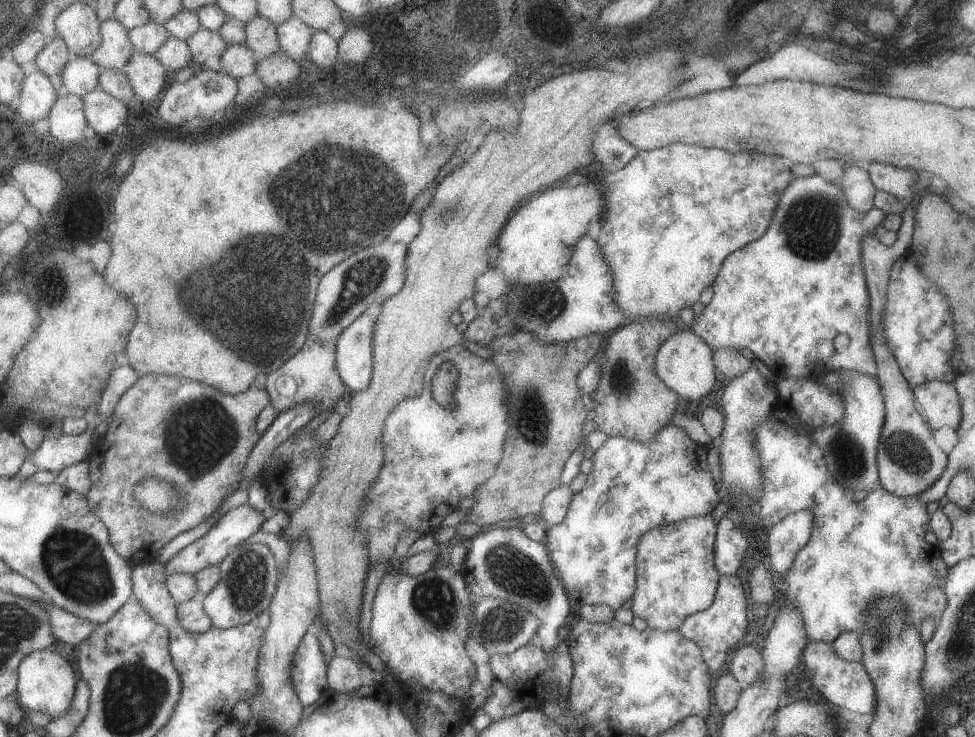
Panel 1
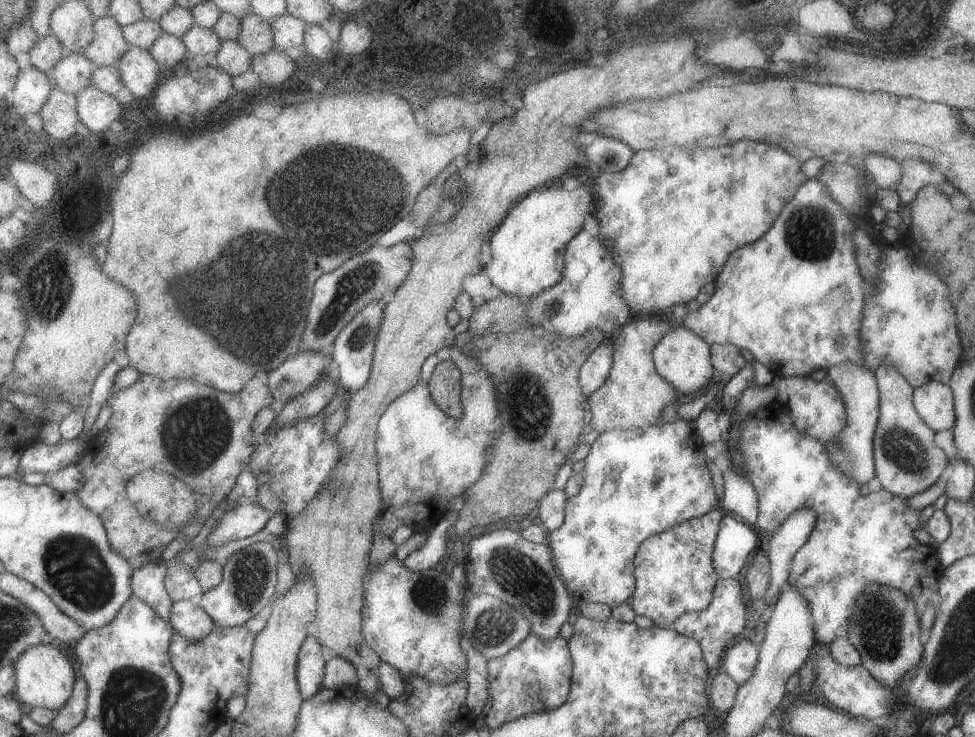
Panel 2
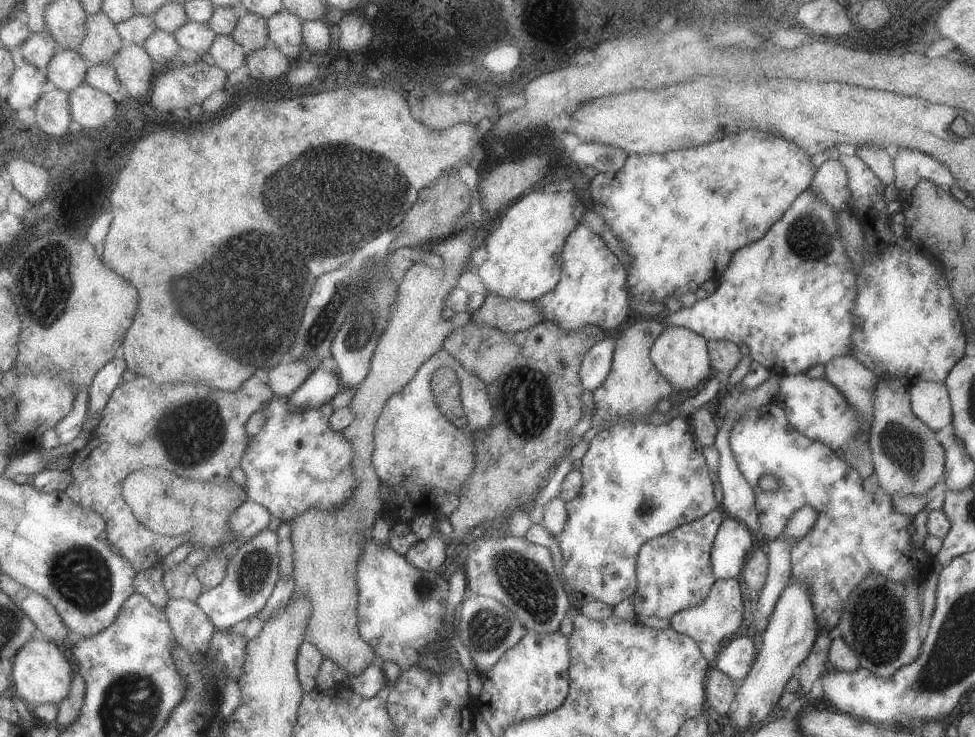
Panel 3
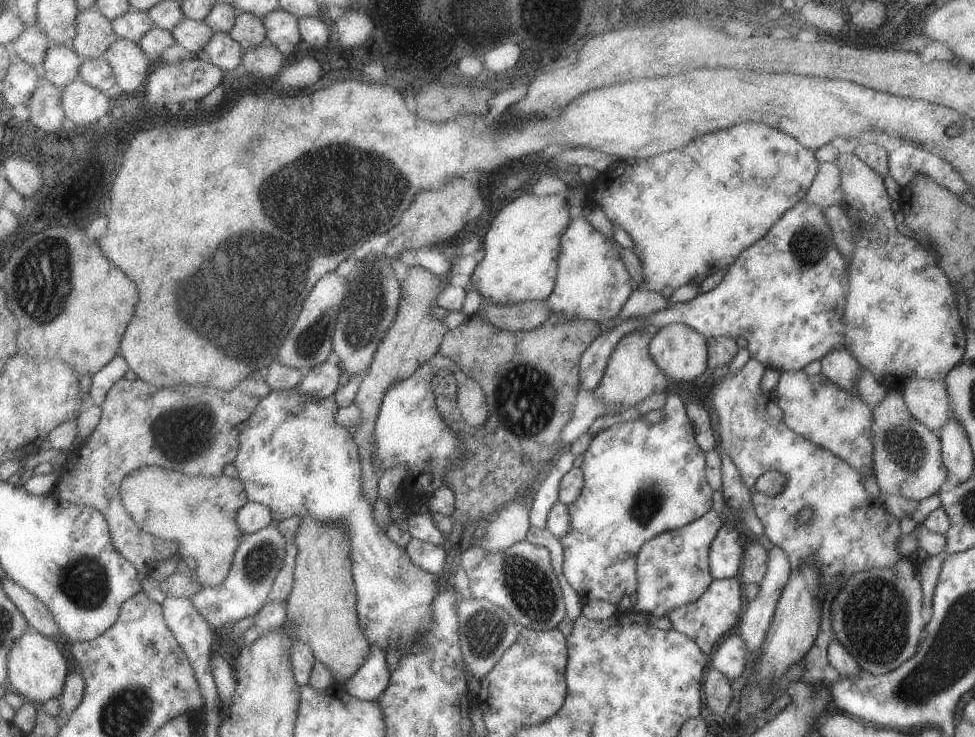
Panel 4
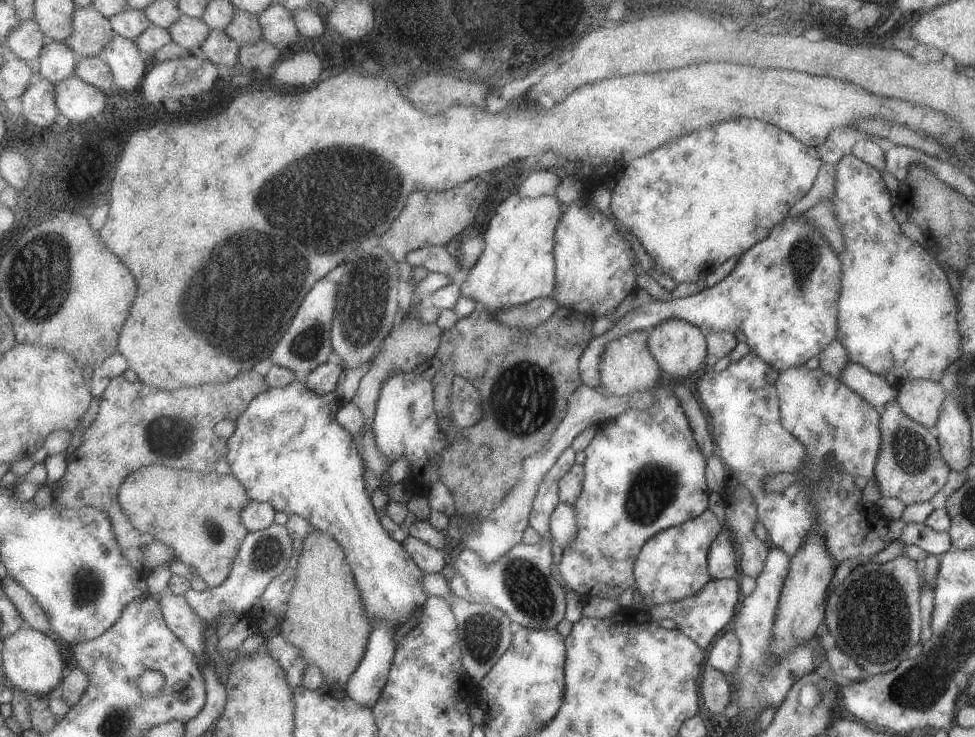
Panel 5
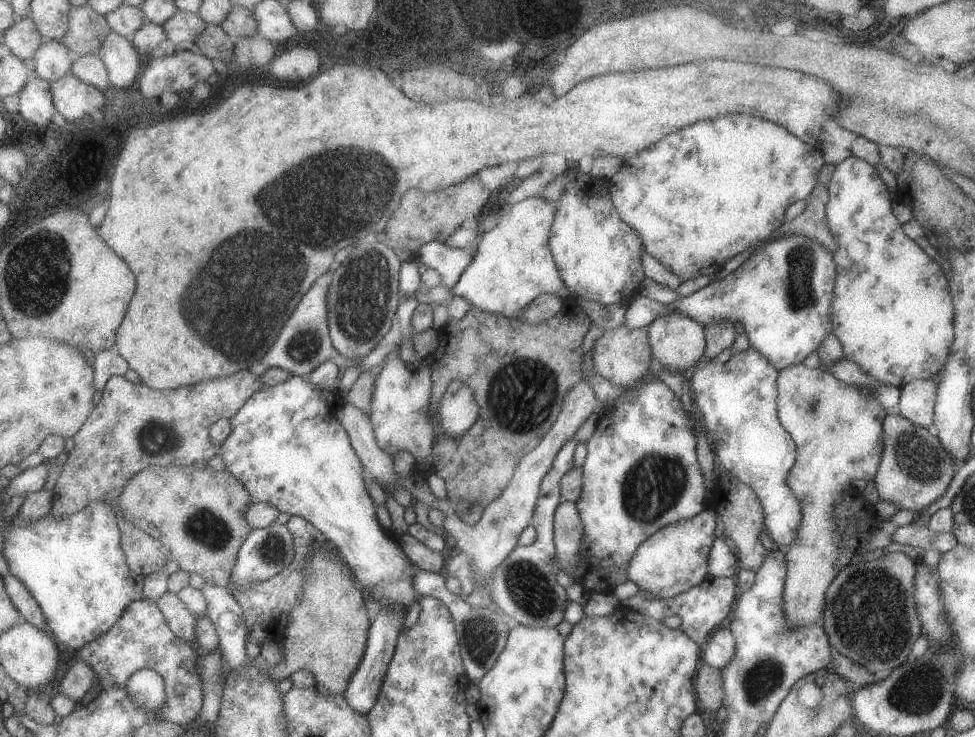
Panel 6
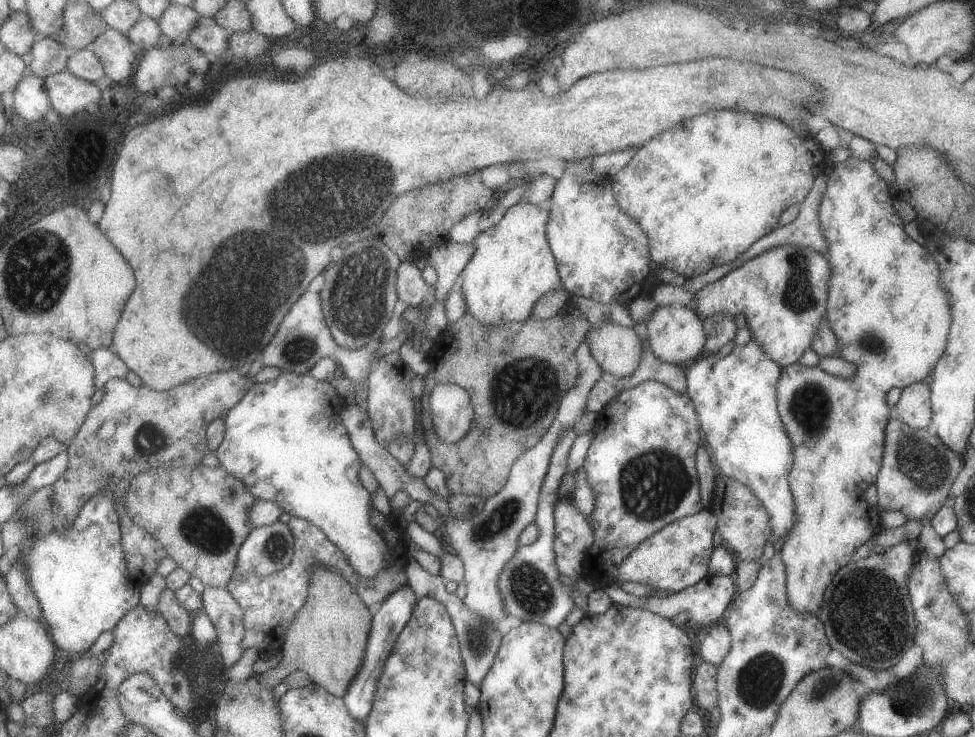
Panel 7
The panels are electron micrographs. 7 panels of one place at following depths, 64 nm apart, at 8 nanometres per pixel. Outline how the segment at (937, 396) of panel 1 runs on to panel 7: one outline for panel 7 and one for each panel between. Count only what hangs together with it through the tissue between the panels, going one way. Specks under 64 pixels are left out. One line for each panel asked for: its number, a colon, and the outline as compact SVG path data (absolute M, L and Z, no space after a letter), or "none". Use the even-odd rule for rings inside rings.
2: M929 382L913 390L913 404L921 420L933 430L951 430L955 426L955 400L949 384Z
3: M911 382L911 410L913 414L923 420L933 432L943 430L945 426L953 424L953 410L951 398L947 392L947 384L939 382Z
4: M913 378L903 384L901 394L907 402L909 412L927 428L941 430L943 424L949 422L951 406L945 382L929 382Z
5: M909 380L897 390L897 394L901 410L911 420L919 422L925 428L933 428L947 396L947 384L929 380Z
6: M911 380L905 388L901 388L899 398L899 414L913 422L915 426L929 428L935 416L935 400L937 400L937 384L931 380Z
7: M917 382L903 388L897 402L897 414L897 420L909 424L913 430L927 430L927 426L933 422L929 384Z

